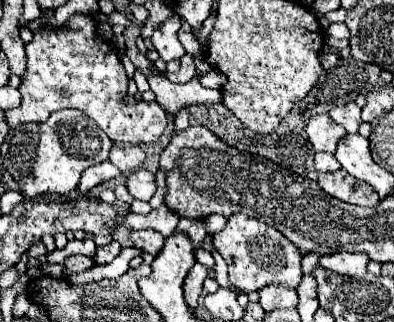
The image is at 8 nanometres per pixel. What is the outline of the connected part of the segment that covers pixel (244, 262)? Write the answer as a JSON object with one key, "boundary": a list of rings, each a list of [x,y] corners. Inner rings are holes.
{"boundary":[[[245,214],[229,216],[225,228],[213,236],[213,246],[229,266],[229,282],[243,294],[259,292],[275,282],[289,288],[297,288],[301,282],[301,250],[279,230],[259,222],[257,218]]]}

